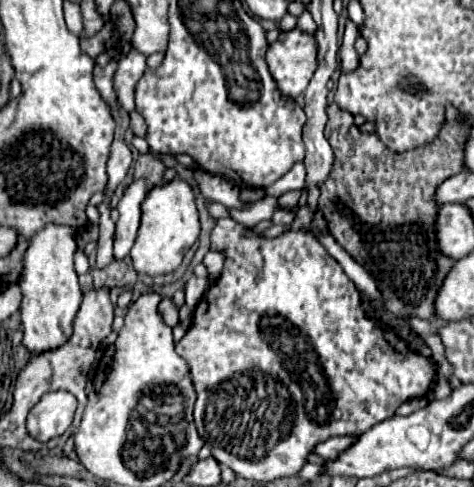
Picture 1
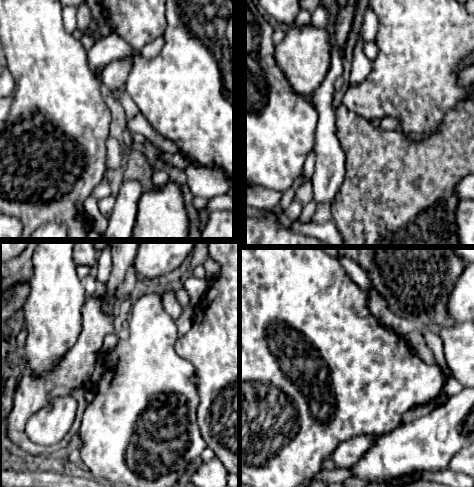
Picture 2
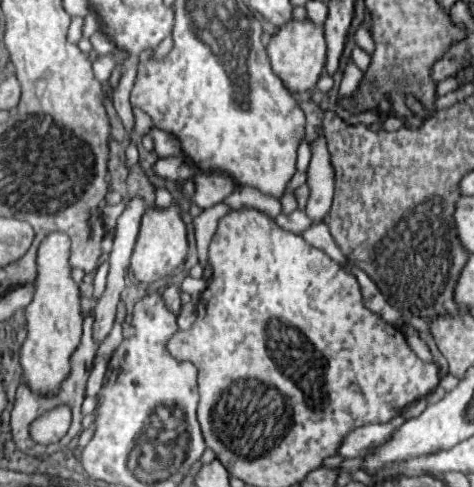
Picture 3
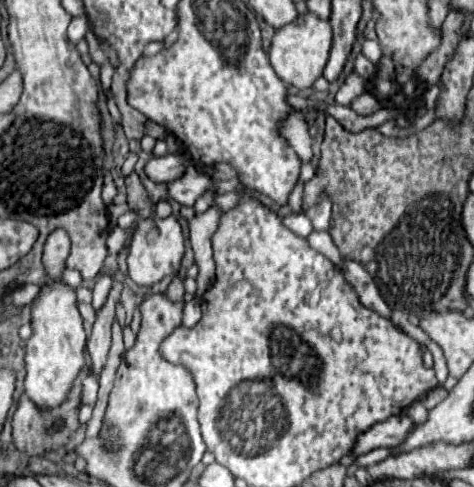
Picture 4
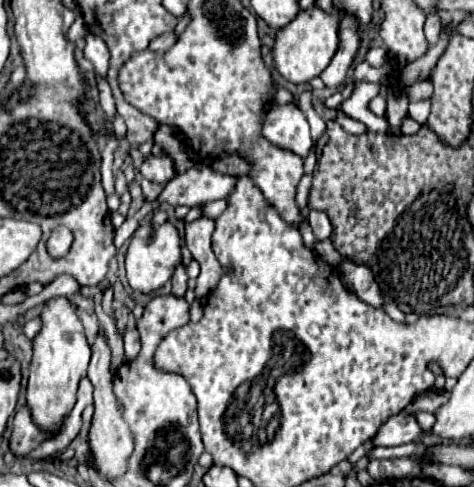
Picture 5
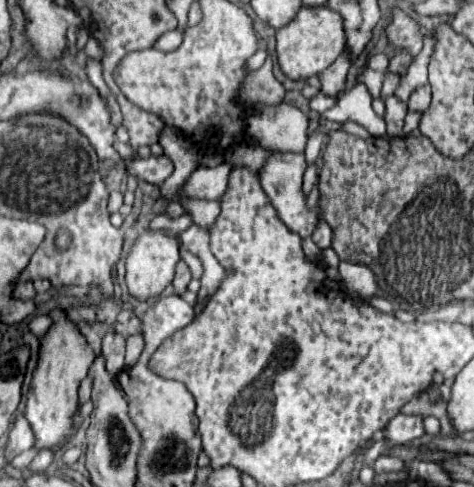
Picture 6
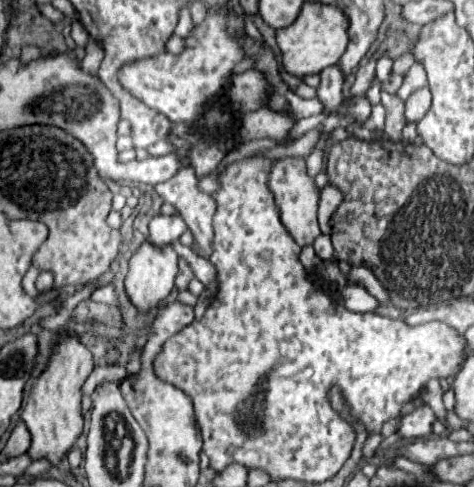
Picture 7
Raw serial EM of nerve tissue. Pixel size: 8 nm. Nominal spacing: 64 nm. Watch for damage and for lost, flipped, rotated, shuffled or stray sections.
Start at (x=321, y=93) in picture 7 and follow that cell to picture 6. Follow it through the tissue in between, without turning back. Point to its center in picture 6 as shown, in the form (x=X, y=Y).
(x=333, y=79)

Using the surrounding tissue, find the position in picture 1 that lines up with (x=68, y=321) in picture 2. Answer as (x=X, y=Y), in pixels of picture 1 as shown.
(x=66, y=321)

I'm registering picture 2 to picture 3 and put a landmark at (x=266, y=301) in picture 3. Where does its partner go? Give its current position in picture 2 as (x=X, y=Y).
(x=270, y=307)

